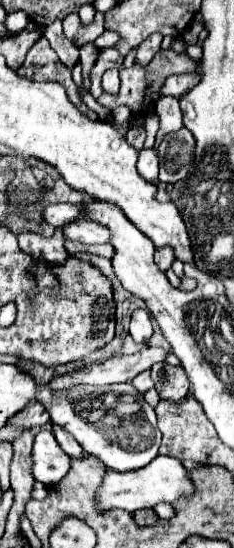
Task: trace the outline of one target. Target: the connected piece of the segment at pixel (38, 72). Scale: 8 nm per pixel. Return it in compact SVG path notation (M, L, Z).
M42 37L42 39L38 39L38 43L34 43L34 47L28 51L22 67L16 73L20 77L30 79L30 81L56 81L56 83L62 83L64 89L66 89L68 99L82 113L86 113L90 119L98 119L98 115L92 109L88 109L88 105L82 101L82 95L80 95L78 87L72 81L70 69L62 65L62 61L58 59L56 51L50 47L46 37Z

